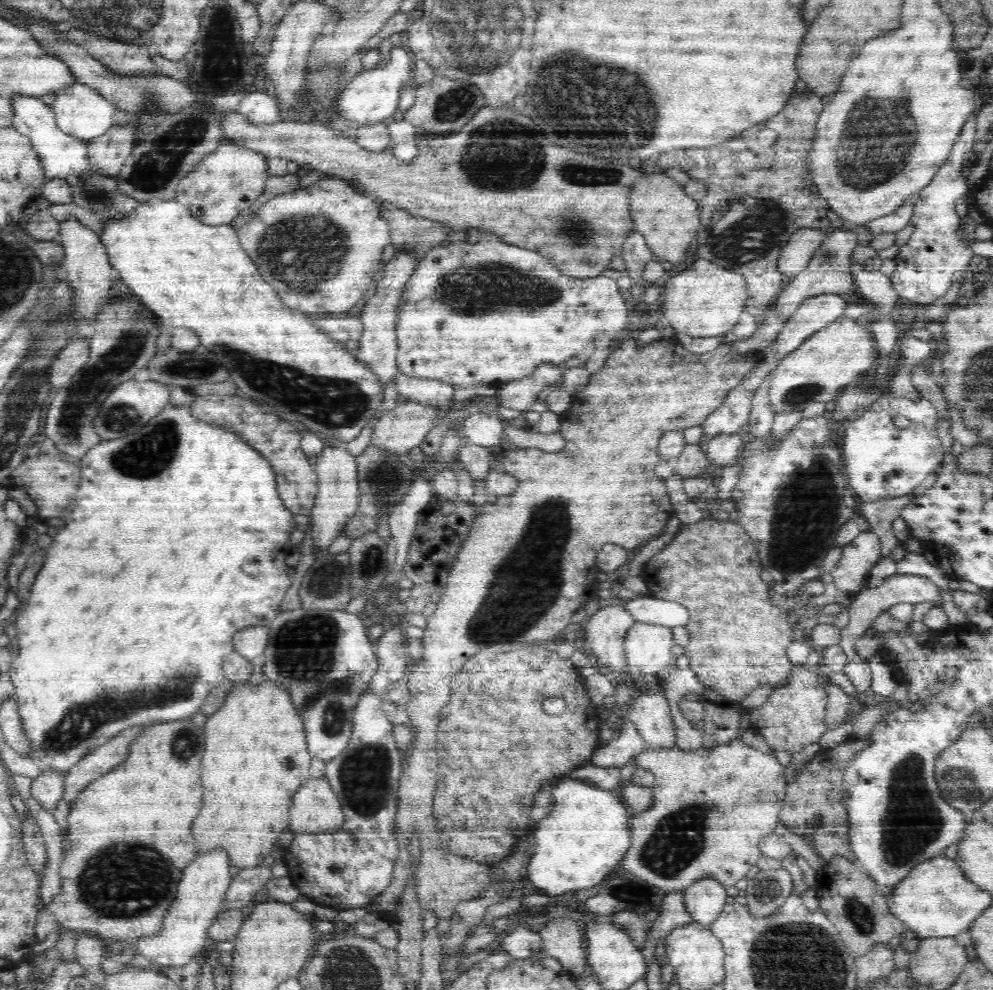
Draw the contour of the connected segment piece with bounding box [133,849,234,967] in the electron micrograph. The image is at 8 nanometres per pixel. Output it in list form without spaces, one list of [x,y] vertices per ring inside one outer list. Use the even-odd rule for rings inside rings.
[[[212,850],[200,854],[186,870],[178,882],[176,898],[164,916],[164,926],[156,936],[138,938],[133,945],[137,956],[155,967],[179,967],[192,962],[208,947],[208,929],[225,904],[225,894],[234,877],[228,851]]]

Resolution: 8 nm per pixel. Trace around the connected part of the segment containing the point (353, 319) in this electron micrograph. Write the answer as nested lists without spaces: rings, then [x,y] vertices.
[[[340,313],[324,316],[316,320],[318,330],[326,332],[334,342],[346,342],[358,340],[363,331],[362,321],[359,315]]]

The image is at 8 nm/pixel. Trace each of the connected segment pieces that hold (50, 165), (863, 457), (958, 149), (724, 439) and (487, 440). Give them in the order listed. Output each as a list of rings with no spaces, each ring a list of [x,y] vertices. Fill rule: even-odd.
[[[14,94],[11,100],[14,111],[11,126],[31,141],[32,149],[40,157],[46,179],[64,179],[72,187],[74,203],[96,214],[103,224],[110,219],[126,216],[142,206],[139,200],[119,192],[118,178],[104,177],[94,171],[96,167],[89,162],[87,155],[89,142],[60,131],[51,106],[43,104],[38,97]]]
[[[921,395],[916,400],[886,396],[886,398],[876,400],[868,410],[864,410],[858,418],[849,421],[840,430],[839,443],[837,444],[845,464],[844,472],[849,479],[849,486],[852,487],[854,496],[859,502],[872,502],[910,495],[919,490],[920,483],[928,478],[930,472],[940,468],[944,452],[937,435],[936,422],[938,422],[938,418],[932,402]],[[896,416],[903,416],[911,423],[900,428],[894,424]]]
[[[972,114],[962,133],[952,148],[948,160],[938,170],[932,182],[923,190],[918,192],[919,199],[916,200],[911,225],[913,231],[910,241],[900,249],[894,259],[896,270],[891,274],[892,286],[900,297],[906,298],[912,305],[925,305],[936,302],[940,296],[948,292],[952,286],[954,272],[964,271],[970,264],[975,253],[967,239],[964,229],[960,229],[961,217],[956,213],[956,200],[969,192],[966,178],[962,177],[962,170],[968,165],[968,157],[973,151],[975,143],[977,114]]]
[[[743,431],[731,435],[716,435],[711,439],[705,439],[702,444],[710,467],[719,466],[723,469],[731,465],[741,456],[747,438],[747,432]]]
[[[474,413],[463,420],[463,433],[470,443],[483,447],[506,444],[500,419],[488,413]]]

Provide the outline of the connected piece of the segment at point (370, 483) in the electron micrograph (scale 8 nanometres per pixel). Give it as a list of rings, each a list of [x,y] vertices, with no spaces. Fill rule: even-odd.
[[[368,445],[362,454],[356,457],[357,479],[359,486],[358,510],[345,524],[341,534],[347,534],[352,540],[366,532],[375,532],[378,528],[378,514],[382,510],[390,510],[394,504],[404,500],[406,490],[410,490],[415,470],[402,462],[398,455],[384,451],[382,447]]]

